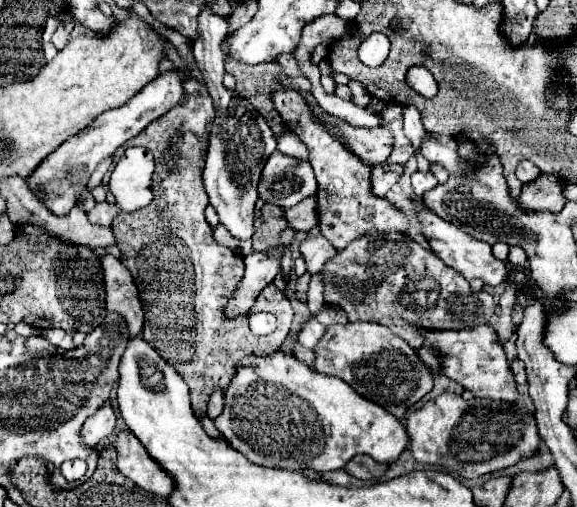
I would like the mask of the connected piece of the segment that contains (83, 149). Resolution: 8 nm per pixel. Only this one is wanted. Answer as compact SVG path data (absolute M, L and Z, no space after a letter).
M179 69L165 71L159 77L155 77L149 85L145 85L141 91L137 91L125 105L101 113L97 119L93 119L91 125L87 125L85 129L81 129L79 133L69 137L69 141L65 141L61 147L57 147L55 153L49 155L37 167L37 173L33 173L33 177L29 177L29 187L33 189L33 185L37 185L37 181L45 181L45 185L49 185L49 201L45 201L47 209L51 209L55 215L69 213L77 205L77 199L79 199L81 191L85 189L87 179L91 177L91 173L97 169L97 165L103 159L111 157L117 147L121 147L131 137L139 135L151 121L159 119L169 109L173 109L175 105L181 103L183 93L185 93L183 81L185 81L183 71L179 71Z

